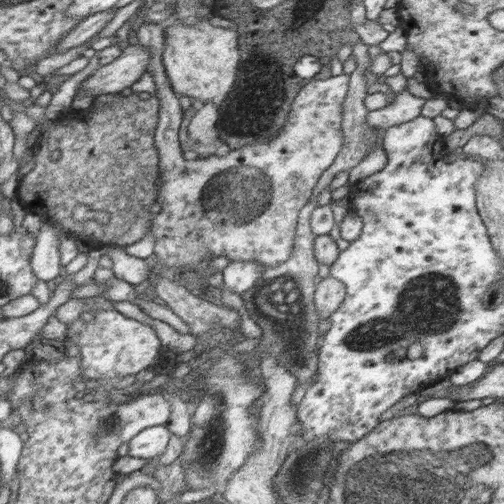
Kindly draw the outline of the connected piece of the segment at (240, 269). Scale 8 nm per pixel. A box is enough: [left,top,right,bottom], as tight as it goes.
[222,260,266,295]

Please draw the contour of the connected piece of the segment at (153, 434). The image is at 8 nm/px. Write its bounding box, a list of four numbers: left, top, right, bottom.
[127,423,171,460]

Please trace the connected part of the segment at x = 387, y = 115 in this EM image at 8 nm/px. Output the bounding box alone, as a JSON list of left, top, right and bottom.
[366,90,425,129]

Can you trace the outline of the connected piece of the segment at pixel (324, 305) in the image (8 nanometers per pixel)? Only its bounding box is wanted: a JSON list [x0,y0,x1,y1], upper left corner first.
[313,275,346,319]

